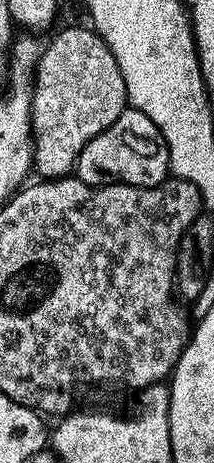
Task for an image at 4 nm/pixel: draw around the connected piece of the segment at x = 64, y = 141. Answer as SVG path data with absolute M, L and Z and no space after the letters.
M89 26L63 29L54 38L53 45L42 51L33 81L33 101L29 120L33 123L33 168L38 172L38 177L68 177L76 169L79 154L85 149L87 142L103 134L103 130L107 130L107 126L111 126L126 107L123 74L107 42L103 42L101 35Z

